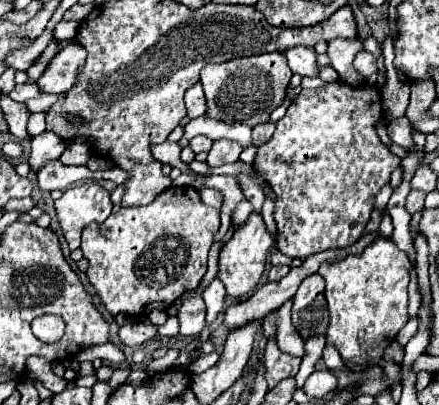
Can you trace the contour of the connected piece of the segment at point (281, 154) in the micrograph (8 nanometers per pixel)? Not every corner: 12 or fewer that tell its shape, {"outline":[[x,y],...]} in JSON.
{"outline":[[362,51],[258,147],[278,249],[362,237],[400,159]]}

